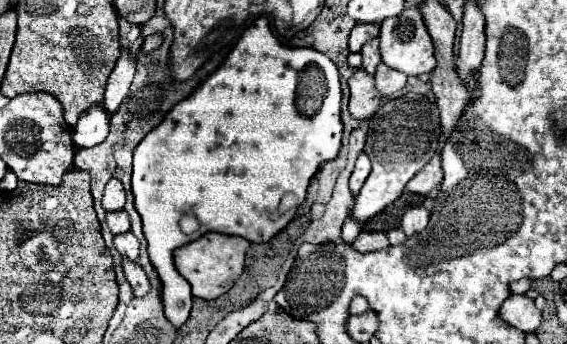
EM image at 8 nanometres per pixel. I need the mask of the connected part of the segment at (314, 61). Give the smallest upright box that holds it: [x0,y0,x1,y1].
[133,16,343,328]

